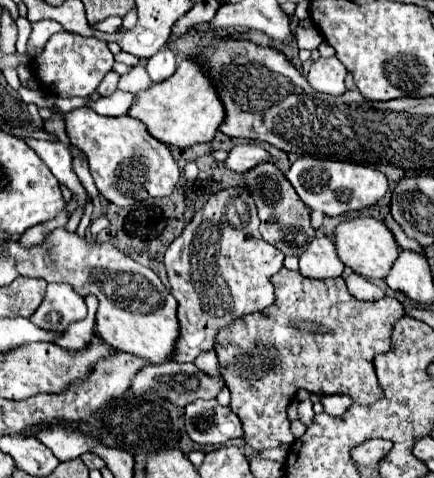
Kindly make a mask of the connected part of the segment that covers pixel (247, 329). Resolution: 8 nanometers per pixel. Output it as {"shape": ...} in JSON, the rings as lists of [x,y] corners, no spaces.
{"shape":[[[282,268],[272,276],[274,304],[262,312],[242,316],[222,328],[216,334],[216,356],[220,360],[220,374],[230,390],[232,412],[240,418],[244,428],[244,442],[254,450],[262,452],[282,444],[292,444],[294,436],[288,428],[286,408],[292,402],[296,390],[304,388],[312,394],[346,394],[354,402],[371,404],[383,395],[374,369],[376,354],[384,354],[390,348],[394,324],[404,316],[402,304],[384,296],[376,302],[362,302],[354,298],[342,278],[310,280],[300,272],[290,272]]]}

